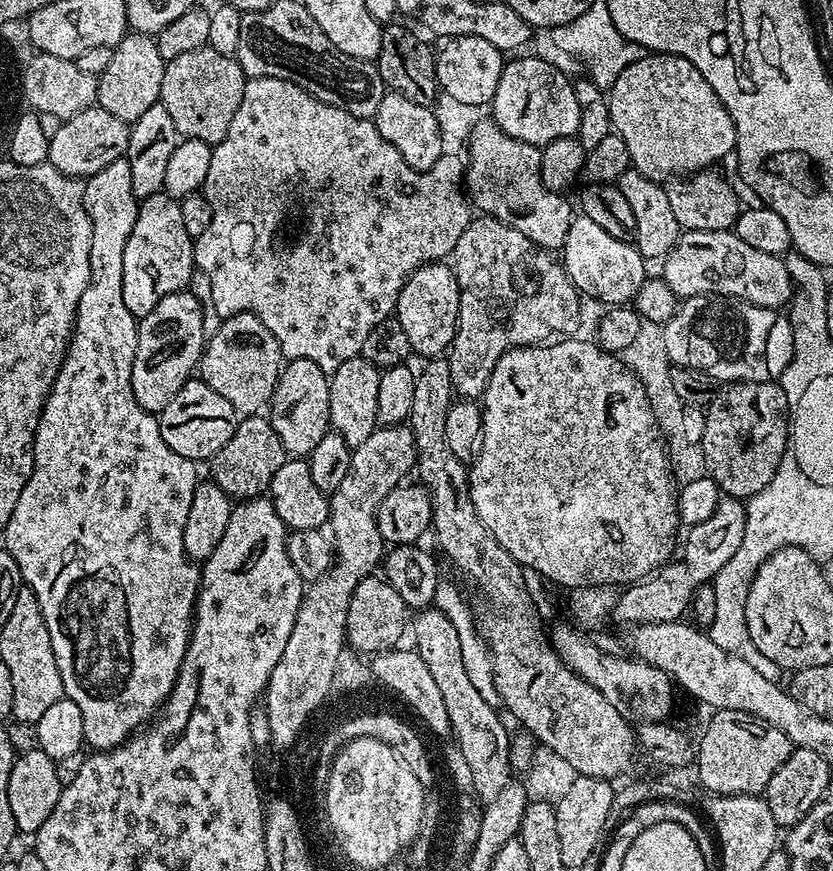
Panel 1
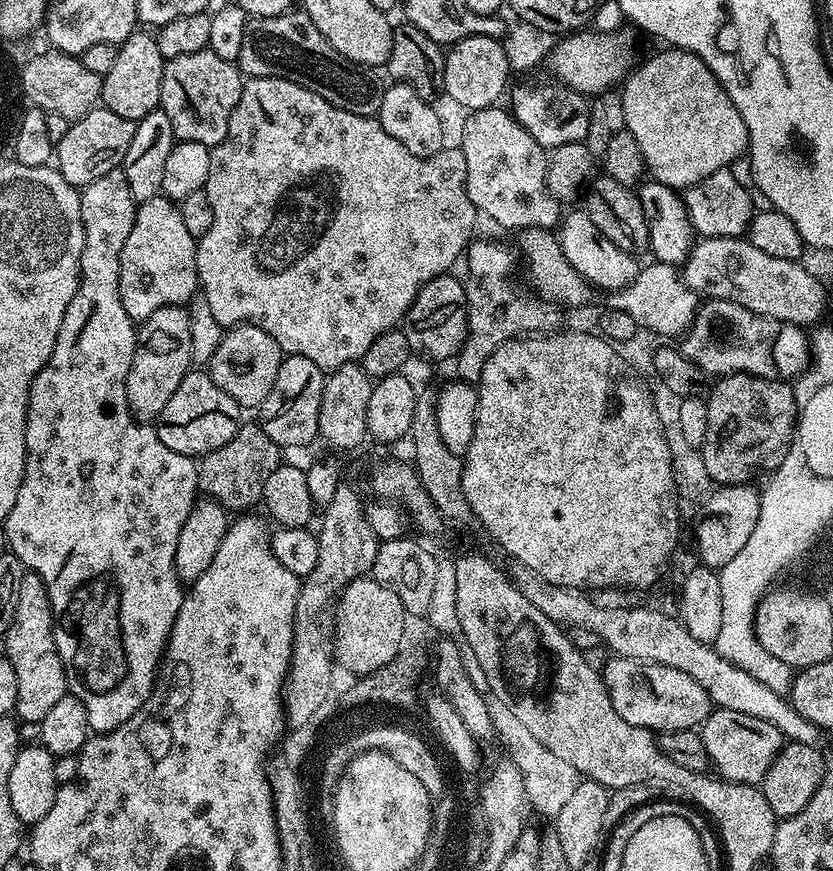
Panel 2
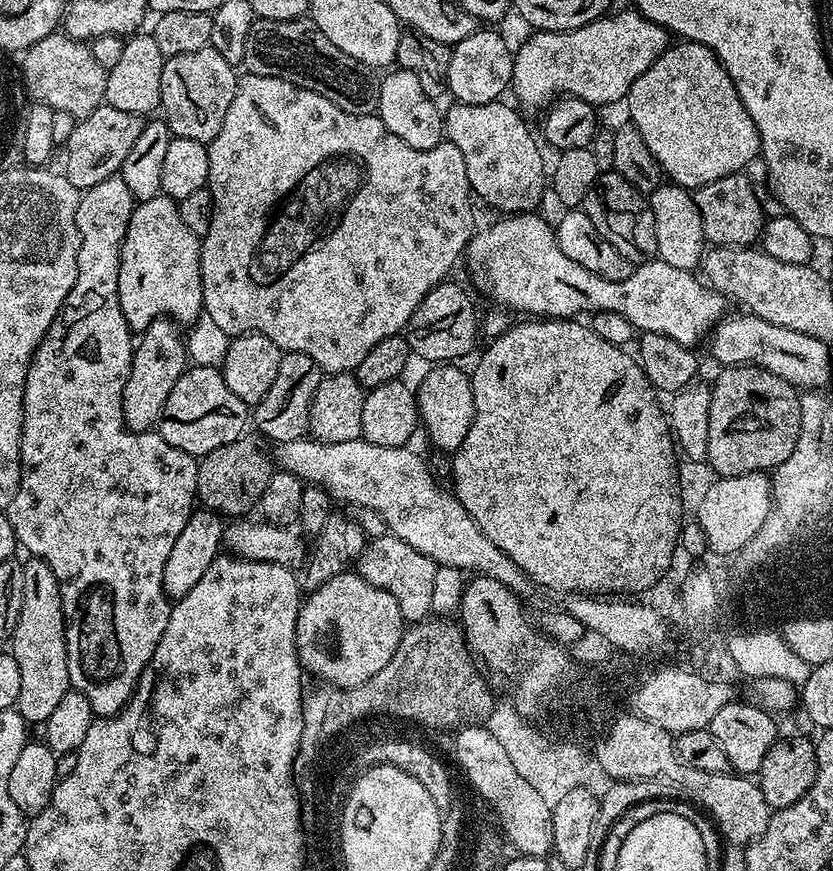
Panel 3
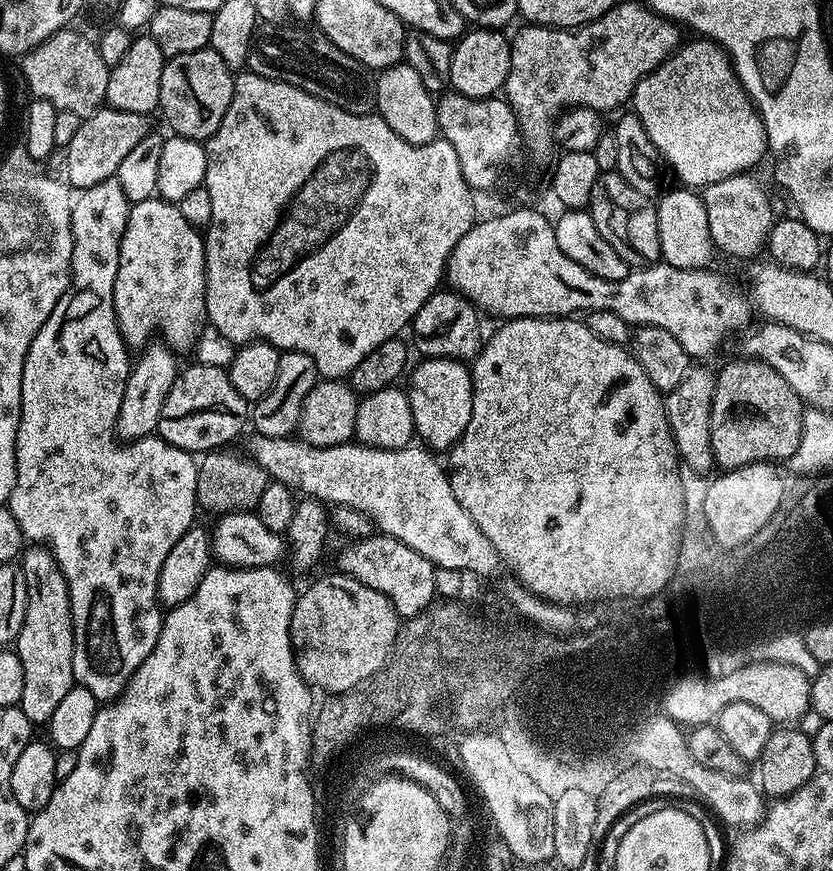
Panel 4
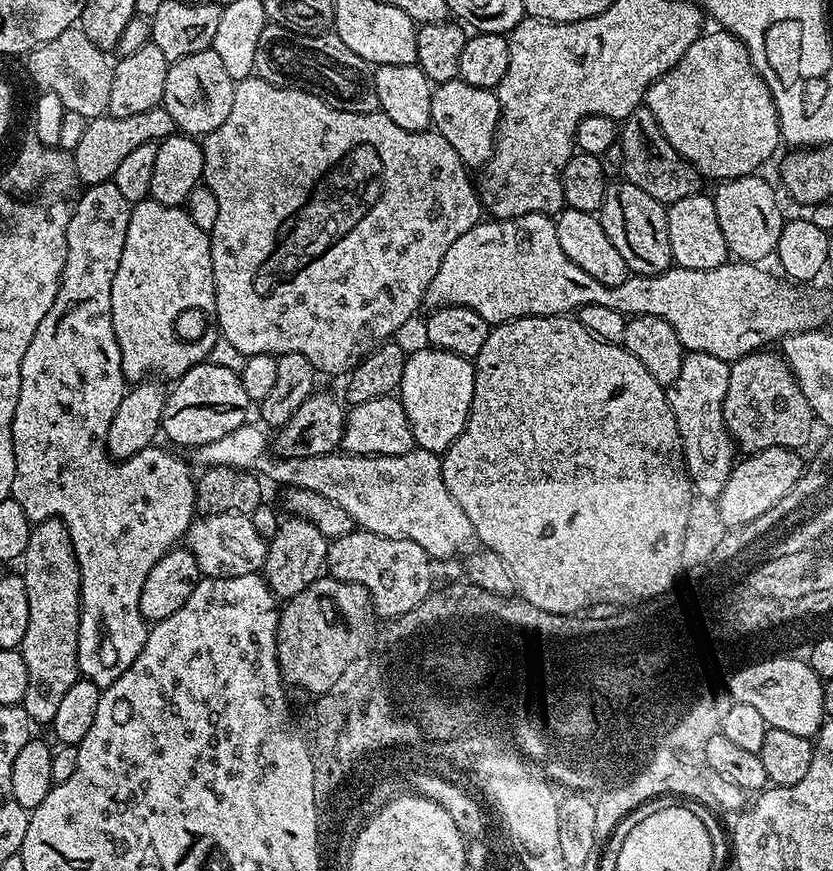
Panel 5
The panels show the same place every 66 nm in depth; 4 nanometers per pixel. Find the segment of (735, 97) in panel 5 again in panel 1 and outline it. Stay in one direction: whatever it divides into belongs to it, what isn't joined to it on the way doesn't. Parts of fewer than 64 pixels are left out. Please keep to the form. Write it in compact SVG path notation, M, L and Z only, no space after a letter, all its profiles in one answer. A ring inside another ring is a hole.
M646 54L638 62L630 62L622 74L618 74L612 87L607 89L608 109L615 135L626 142L630 150L632 168L646 178L657 182L667 178L680 178L701 170L711 169L723 156L731 157L736 147L736 127L718 94L702 78L698 66L681 56Z

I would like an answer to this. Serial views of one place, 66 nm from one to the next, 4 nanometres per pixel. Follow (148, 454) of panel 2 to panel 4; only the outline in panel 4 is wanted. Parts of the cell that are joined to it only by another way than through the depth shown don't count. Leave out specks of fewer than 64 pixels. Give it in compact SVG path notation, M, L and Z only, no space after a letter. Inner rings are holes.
M115 178L110 180L103 180L94 186L83 189L73 199L72 202L72 241L74 242L74 250L72 251L72 278L68 285L68 291L62 294L62 298L54 306L54 310L50 314L50 318L46 318L46 322L42 326L42 330L38 330L38 334L34 338L34 342L30 342L28 353L24 359L24 369L22 370L22 394L20 395L20 421L18 422L18 434L16 435L16 485L10 494L6 507L12 511L14 518L18 518L18 526L22 530L25 541L28 542L45 542L56 555L62 574L68 583L68 593L70 594L70 610L72 611L72 629L74 630L74 674L76 675L76 684L81 688L90 690L90 694L94 694L94 698L98 702L111 702L123 692L128 679L132 677L138 670L138 666L142 666L142 662L154 650L154 642L158 642L158 634L160 633L160 626L162 623L162 606L156 598L156 583L158 582L158 574L162 570L162 562L166 562L166 554L170 554L171 548L174 547L174 542L178 542L178 538L182 538L182 534L186 534L194 526L192 520L198 513L198 505L196 503L196 491L198 490L198 470L196 465L198 463L197 457L191 452L182 450L173 444L165 445L160 442L156 444L148 444L152 442L118 442L116 437L116 419L118 418L118 410L122 406L122 394L126 390L126 382L128 381L128 373L130 371L130 349L124 342L124 336L120 333L120 327L116 324L116 311L114 310L114 278L118 278L118 258L120 257L120 243L122 242L122 234L126 230L126 222L128 221L128 209L130 205L126 194L122 194L122 186L118 186Z

